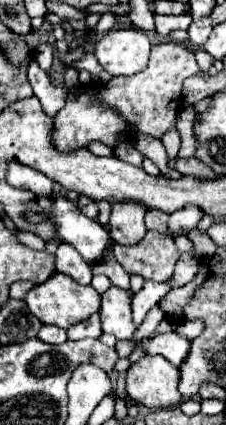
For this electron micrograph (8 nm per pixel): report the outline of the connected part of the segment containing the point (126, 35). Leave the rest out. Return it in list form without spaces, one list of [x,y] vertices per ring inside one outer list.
[[[112,29],[100,37],[94,55],[110,75],[134,75],[148,63],[150,47],[148,35],[140,29]]]

